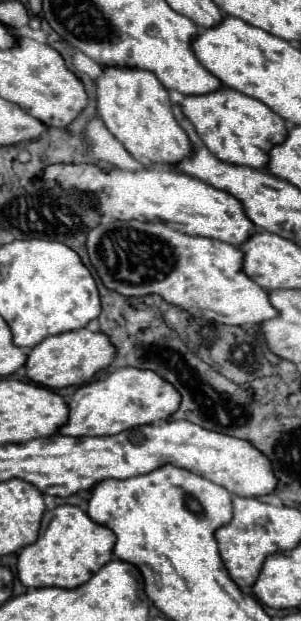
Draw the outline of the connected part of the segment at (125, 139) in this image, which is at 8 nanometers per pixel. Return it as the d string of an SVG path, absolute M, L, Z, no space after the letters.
M113 65L103 67L103 73L97 77L97 111L117 141L143 165L171 165L191 155L191 143L171 113L169 93L151 71Z

